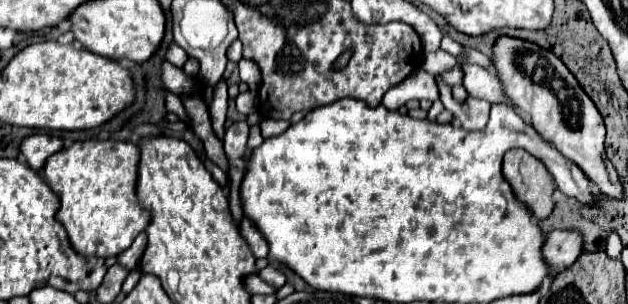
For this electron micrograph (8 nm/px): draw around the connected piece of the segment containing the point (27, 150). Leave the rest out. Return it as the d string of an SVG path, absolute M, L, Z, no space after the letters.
M35 133L23 139L21 143L21 155L25 157L25 161L29 163L31 169L39 171L45 163L45 159L53 153L57 153L63 147L63 141L59 137L53 135L45 135L45 133Z

